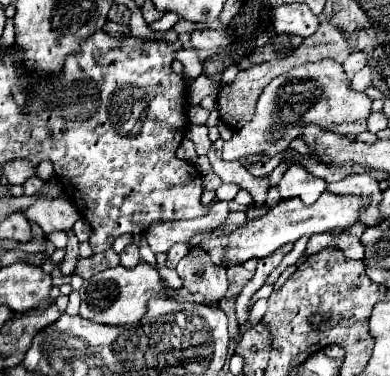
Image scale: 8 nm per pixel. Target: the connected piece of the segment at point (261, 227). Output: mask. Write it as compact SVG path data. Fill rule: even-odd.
M332 192L322 194L322 198L318 198L318 202L314 202L314 206L306 206L300 198L290 198L290 200L280 202L266 216L244 224L234 234L230 234L230 236L212 236L212 238L204 240L200 246L216 262L226 258L228 266L236 266L236 264L242 264L250 258L264 258L264 256L272 254L276 248L280 248L288 242L296 242L304 234L316 234L316 232L332 230L332 228L346 228L346 226L358 222L360 210L364 206L368 206L368 202L370 200L366 200L366 198L338 196L338 194L332 194Z

